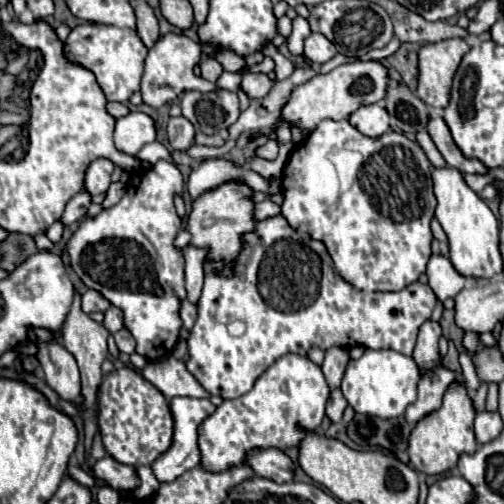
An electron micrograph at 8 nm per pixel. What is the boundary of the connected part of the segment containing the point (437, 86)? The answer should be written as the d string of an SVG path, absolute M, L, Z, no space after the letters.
M449 38L433 44L425 44L419 50L419 88L417 96L437 108L449 104L451 82L461 64L461 58L469 52L469 44L461 38Z

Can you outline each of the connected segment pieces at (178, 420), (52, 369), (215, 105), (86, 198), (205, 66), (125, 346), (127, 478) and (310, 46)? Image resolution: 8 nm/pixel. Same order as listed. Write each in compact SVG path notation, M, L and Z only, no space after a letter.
M189 396L171 398L171 412L173 412L173 418L175 418L173 444L165 454L161 454L161 458L157 458L151 464L153 476L159 482L173 482L183 472L187 472L187 470L191 470L191 468L195 468L199 464L201 454L199 454L199 446L197 446L197 428L209 414L213 414L213 410L215 410L215 406L209 402L209 398L189 398Z
M31 330L29 332L29 338L33 342L37 342L37 360L45 372L45 382L65 400L73 402L79 410L85 410L85 406L81 406L81 376L79 376L79 368L77 368L77 362L75 358L57 342L51 342L51 332L49 330Z
M189 90L181 98L183 116L203 134L227 134L229 126L239 118L239 100L235 92L195 92Z
M79 192L79 194L75 194L75 196L67 202L67 206L65 206L63 216L59 218L59 222L61 222L65 228L77 224L79 220L85 218L89 204L91 204L91 196L89 196L87 192Z
M203 56L201 62L199 62L199 66L201 66L201 76L205 80L209 80L209 82L217 82L217 78L223 74L223 68L221 68L221 64L215 58Z
M121 328L117 334L113 334L113 338L115 338L115 344L117 344L117 348L121 352L125 352L125 354L133 354L135 352L135 340L129 334L127 328Z
M111 456L101 458L101 460L93 466L93 474L95 474L95 478L103 480L105 484L109 484L109 486L115 488L115 490L135 490L135 488L139 488L139 484L141 484L135 466L119 464L119 462L113 460Z
M311 34L305 40L305 58L309 58L311 62L317 64L325 64L327 60L331 60L337 54L337 48L333 46L333 42L329 42L323 34Z

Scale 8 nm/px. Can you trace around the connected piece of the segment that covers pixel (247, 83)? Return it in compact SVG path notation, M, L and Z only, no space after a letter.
M245 74L243 82L241 82L241 90L251 98L265 98L265 94L269 94L273 82L267 78L267 74Z

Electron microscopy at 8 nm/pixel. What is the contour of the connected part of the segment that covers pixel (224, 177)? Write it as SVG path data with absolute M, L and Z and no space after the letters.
M217 158L217 160L205 160L195 168L187 180L187 190L193 198L199 198L201 194L215 190L217 186L223 186L225 182L241 182L249 186L255 192L267 192L269 180L259 176L257 172L237 166L229 160Z

